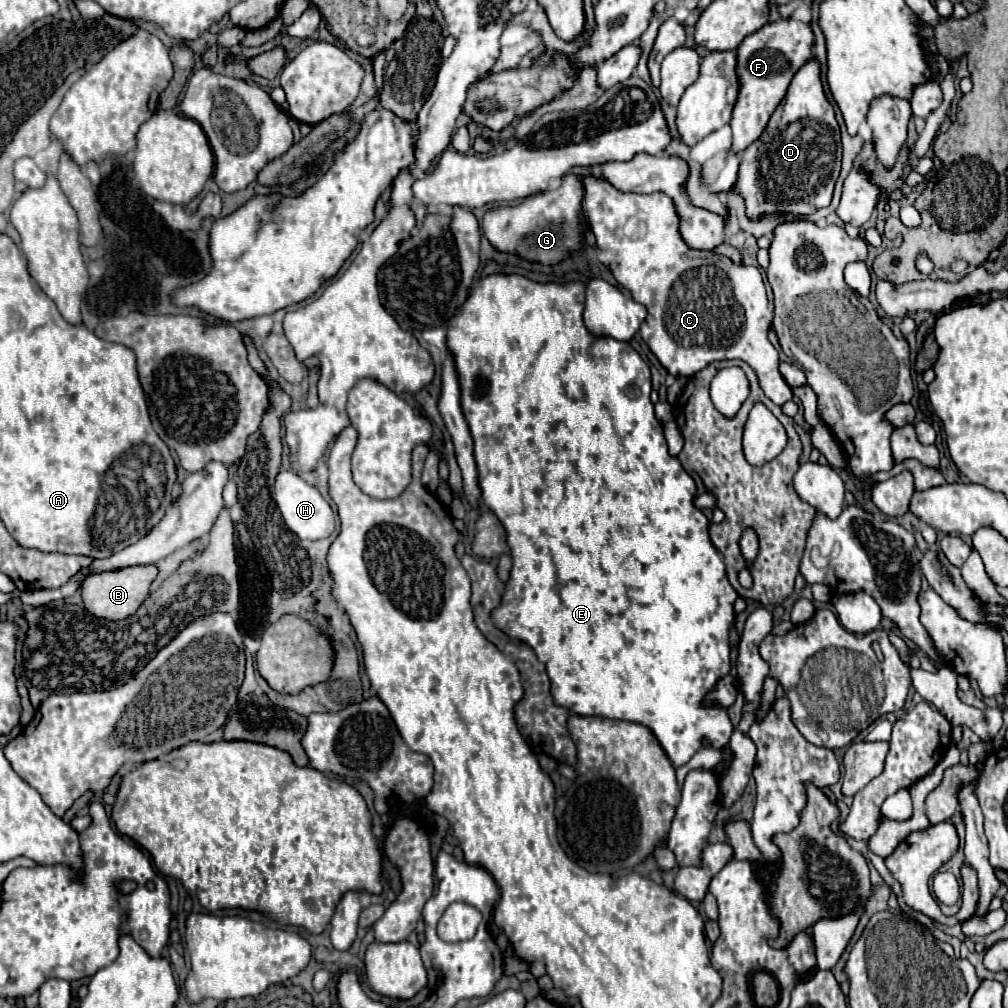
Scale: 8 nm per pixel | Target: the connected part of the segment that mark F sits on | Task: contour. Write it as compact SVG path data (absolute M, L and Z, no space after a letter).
M778 19L764 25L760 31L744 37L736 49L736 77L738 77L738 99L732 111L732 151L740 153L752 145L768 125L770 115L784 99L786 89L796 71L812 57L814 33L808 23L796 19Z

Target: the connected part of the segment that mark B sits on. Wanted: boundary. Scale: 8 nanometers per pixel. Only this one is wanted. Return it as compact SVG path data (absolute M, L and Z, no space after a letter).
M142 565L142 567L126 567L120 571L88 575L80 585L86 611L96 615L98 619L108 619L108 621L122 621L134 615L142 605L142 601L148 597L148 589L156 573L158 569L154 565Z

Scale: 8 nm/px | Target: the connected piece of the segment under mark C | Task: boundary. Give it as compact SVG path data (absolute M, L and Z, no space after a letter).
M594 177L584 179L584 189L584 217L592 233L596 235L598 247L618 253L618 259L610 263L610 271L616 277L616 281L632 293L634 301L642 303L648 309L648 315L640 325L640 335L644 343L650 347L650 351L658 357L658 361L666 367L666 371L674 377L692 377L694 373L702 371L714 361L742 359L754 369L758 383L768 399L772 399L776 405L784 405L786 401L790 401L794 393L780 375L778 351L768 341L768 331L772 327L774 315L768 307L760 271L756 267L736 265L728 257L716 255L714 251L690 249L680 237L680 219L676 215L674 203L664 193L622 193L614 189L608 181Z

